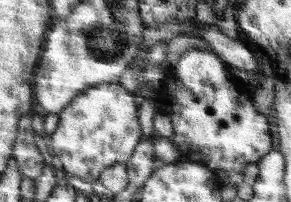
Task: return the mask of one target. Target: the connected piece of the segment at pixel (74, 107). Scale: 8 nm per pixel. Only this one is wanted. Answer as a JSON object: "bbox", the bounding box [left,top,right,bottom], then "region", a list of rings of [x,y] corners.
{"bbox":[48,83,141,181],"region":[[[119,83],[87,88],[58,114],[59,123],[48,142],[51,154],[62,161],[64,173],[72,173],[85,181],[98,180],[104,169],[116,163],[128,163],[135,145],[141,141],[135,99]]]}

